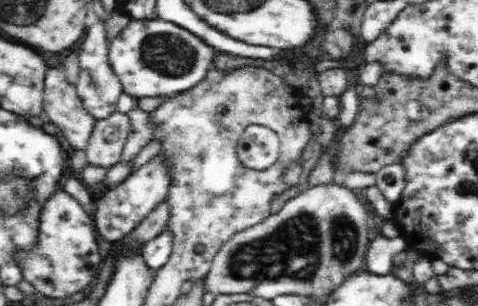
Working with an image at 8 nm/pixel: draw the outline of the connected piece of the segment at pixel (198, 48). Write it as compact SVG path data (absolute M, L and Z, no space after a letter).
M161 19L132 20L121 32L119 38L111 42L109 63L119 77L125 94L142 99L164 96L170 98L179 92L195 88L211 69L213 58L219 52L205 46L199 37L189 34L175 23Z

